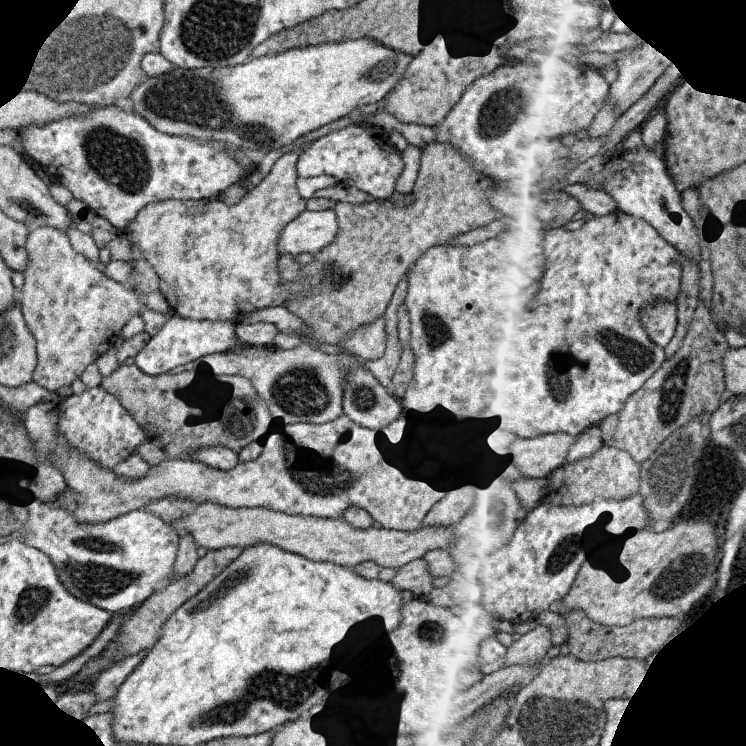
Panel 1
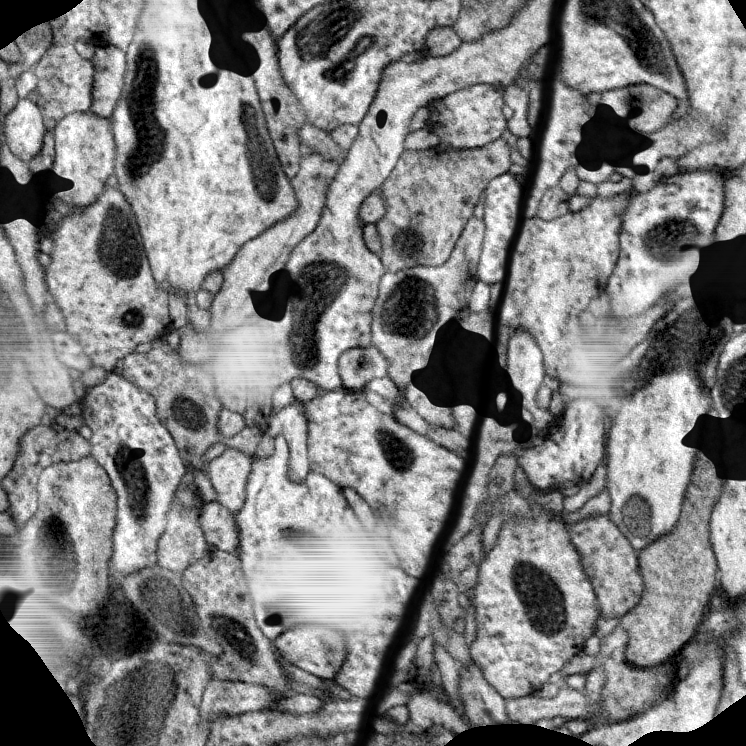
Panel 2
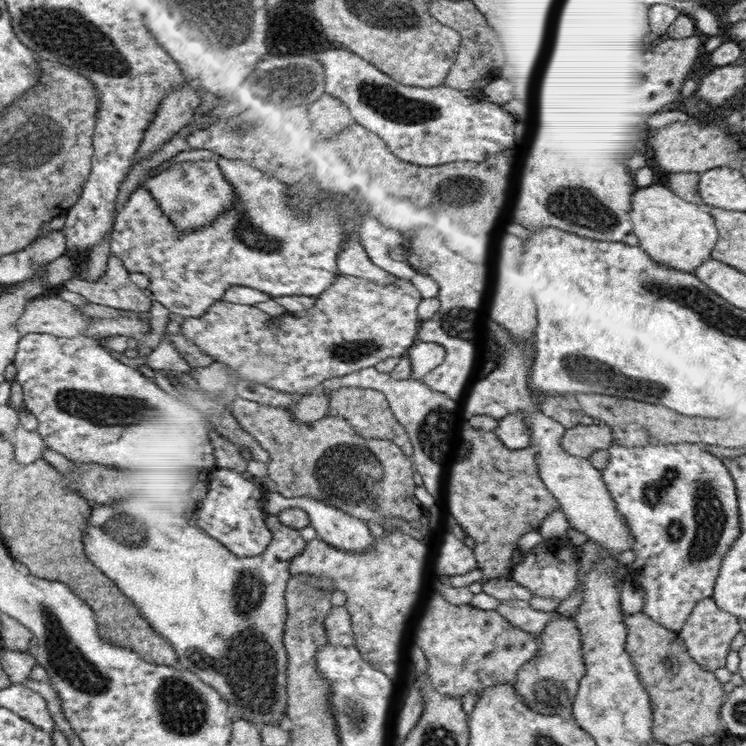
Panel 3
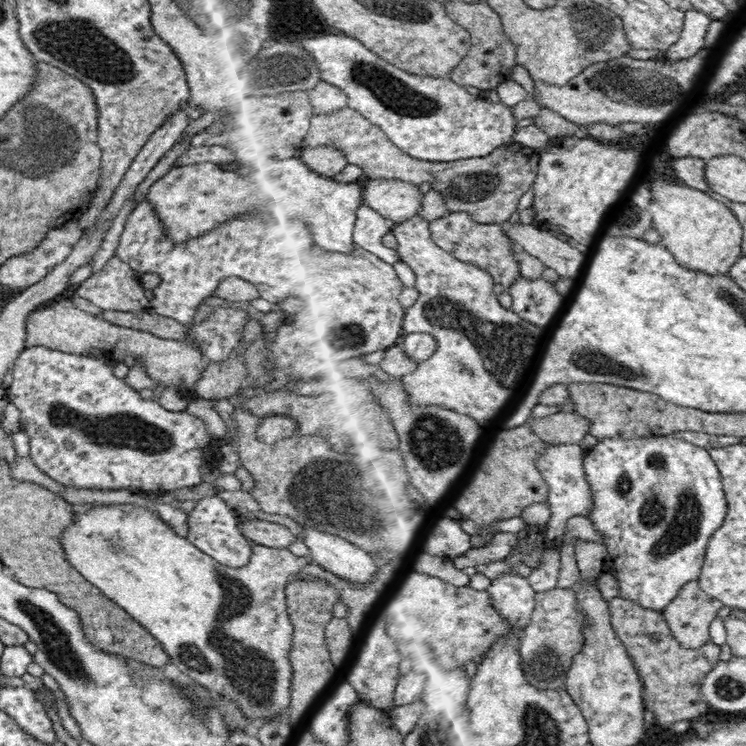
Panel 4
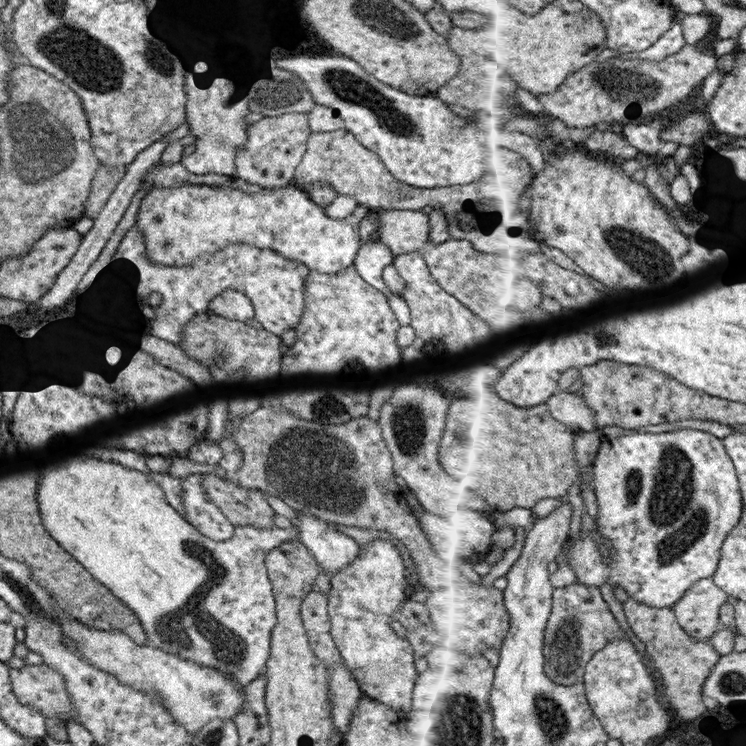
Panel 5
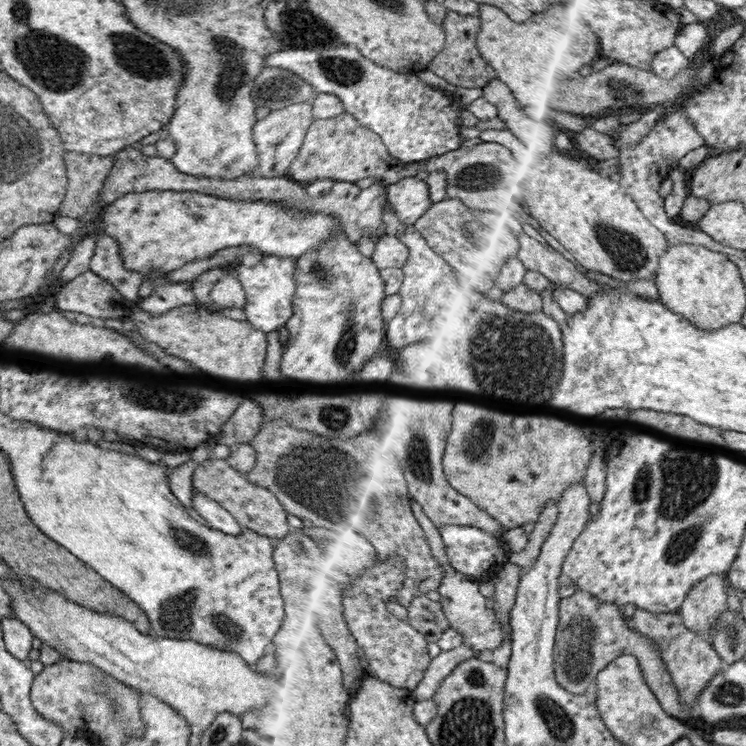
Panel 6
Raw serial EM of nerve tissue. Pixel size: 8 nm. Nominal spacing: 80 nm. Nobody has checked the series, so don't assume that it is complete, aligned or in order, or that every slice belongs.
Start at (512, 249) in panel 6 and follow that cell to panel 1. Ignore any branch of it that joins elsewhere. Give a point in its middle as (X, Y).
(448, 510)

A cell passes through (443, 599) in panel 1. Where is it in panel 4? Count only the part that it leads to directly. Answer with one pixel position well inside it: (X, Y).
(488, 188)

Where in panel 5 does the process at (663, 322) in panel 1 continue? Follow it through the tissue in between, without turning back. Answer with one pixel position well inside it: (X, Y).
(179, 225)

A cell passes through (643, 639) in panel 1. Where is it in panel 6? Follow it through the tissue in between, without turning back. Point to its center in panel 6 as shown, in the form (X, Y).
(458, 62)

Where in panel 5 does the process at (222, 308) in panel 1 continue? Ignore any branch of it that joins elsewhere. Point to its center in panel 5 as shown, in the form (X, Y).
(363, 599)

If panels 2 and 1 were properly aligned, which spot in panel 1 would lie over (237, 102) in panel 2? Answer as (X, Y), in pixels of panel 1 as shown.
(186, 626)

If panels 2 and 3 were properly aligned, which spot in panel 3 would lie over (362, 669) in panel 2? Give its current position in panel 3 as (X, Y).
(146, 210)

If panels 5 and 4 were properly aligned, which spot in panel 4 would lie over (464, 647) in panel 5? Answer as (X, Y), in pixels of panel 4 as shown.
(445, 645)

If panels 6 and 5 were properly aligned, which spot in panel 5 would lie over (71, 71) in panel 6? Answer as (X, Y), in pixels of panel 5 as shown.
(106, 73)

